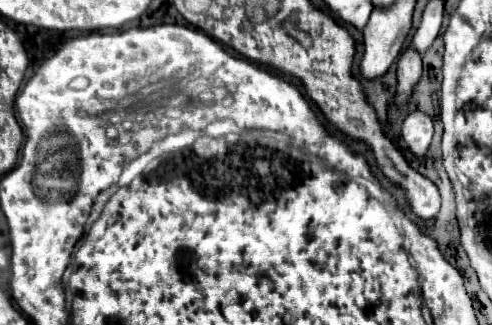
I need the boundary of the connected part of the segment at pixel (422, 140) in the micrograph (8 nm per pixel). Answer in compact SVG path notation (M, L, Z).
M419 110L409 112L409 116L403 122L401 134L413 154L425 156L425 152L431 144L431 138L433 138L433 120Z

